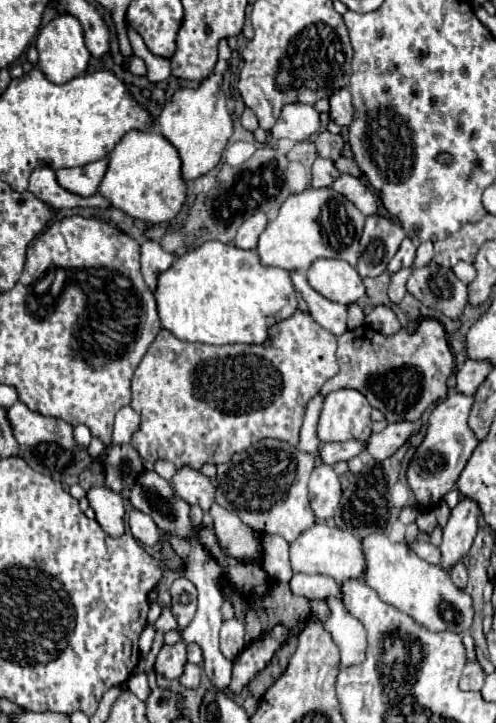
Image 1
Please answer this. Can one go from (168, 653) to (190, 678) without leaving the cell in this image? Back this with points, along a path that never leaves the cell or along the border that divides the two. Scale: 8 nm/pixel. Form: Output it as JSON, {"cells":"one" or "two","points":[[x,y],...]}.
{"cells":"two","points":[[179,680],[179,677],[181,677],[181,675],[183,674],[185,665],[188,662]]}

